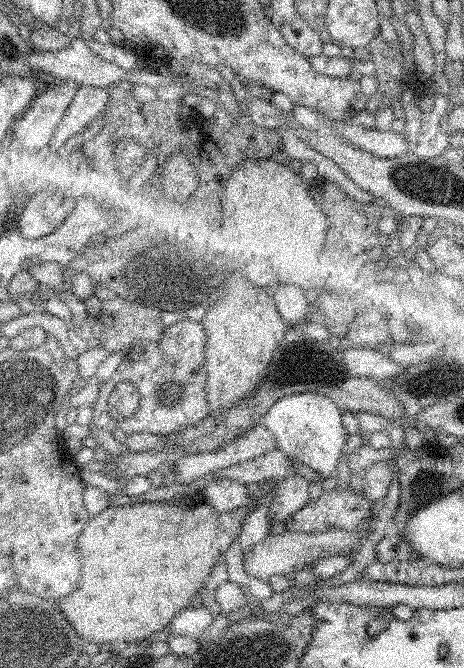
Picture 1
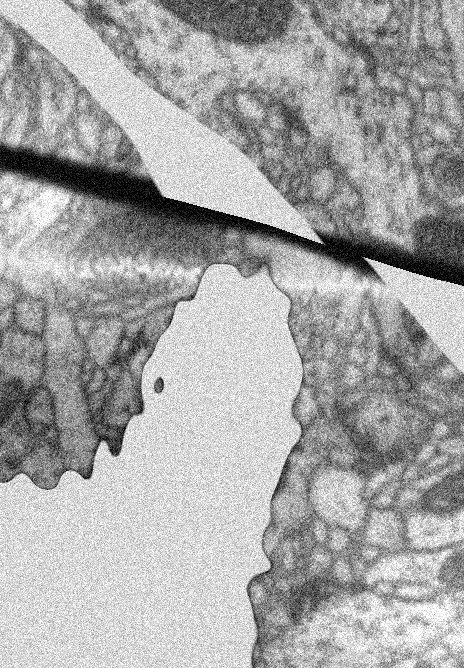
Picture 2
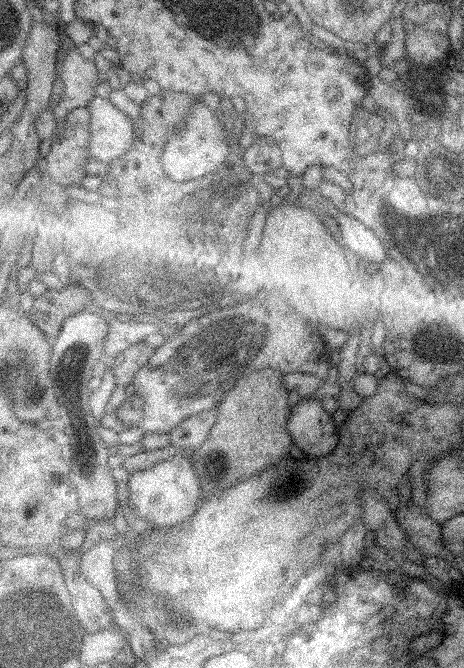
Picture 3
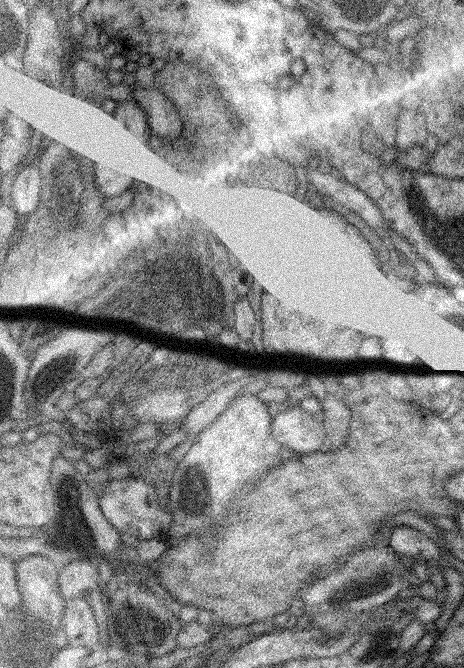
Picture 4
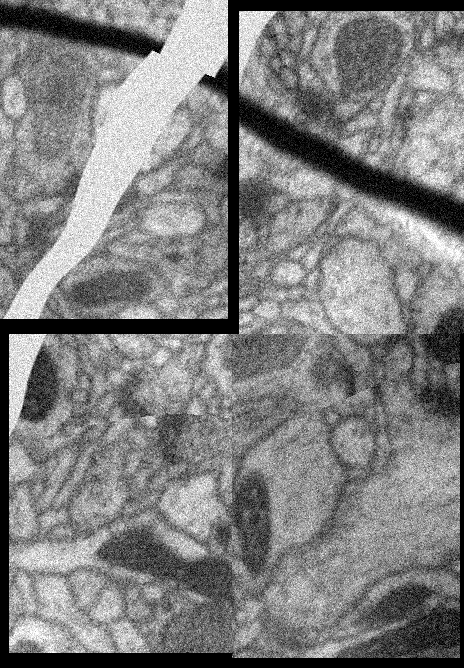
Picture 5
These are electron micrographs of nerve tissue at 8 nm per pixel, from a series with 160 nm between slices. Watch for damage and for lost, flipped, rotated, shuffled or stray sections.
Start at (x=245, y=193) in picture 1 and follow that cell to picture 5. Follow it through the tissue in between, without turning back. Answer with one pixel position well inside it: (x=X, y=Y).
(x=356, y=290)

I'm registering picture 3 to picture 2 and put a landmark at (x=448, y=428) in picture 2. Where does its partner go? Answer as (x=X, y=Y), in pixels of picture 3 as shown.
(x=454, y=409)

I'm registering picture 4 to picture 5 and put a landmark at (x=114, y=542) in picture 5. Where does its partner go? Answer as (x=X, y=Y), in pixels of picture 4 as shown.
(x=55, y=534)

